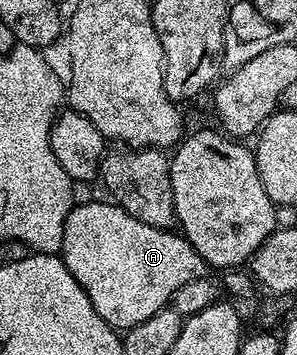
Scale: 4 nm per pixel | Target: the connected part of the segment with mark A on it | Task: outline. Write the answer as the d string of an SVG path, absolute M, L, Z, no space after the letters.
M80 202L74 206L64 223L60 256L87 291L99 317L124 331L166 308L175 291L204 274L205 264L182 234L151 227L120 205L106 202Z

